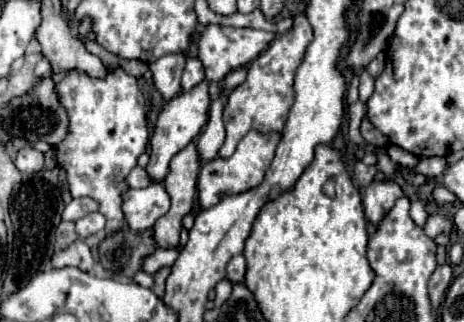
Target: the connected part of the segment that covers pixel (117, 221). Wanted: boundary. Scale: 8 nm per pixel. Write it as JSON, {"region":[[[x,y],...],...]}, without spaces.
{"region":[[[112,69],[106,79],[70,71],[56,85],[56,91],[70,117],[70,133],[56,147],[58,165],[68,173],[72,197],[92,197],[98,201],[98,211],[106,217],[106,233],[112,235],[112,231],[120,231],[126,223],[122,211],[122,193],[128,191],[126,177],[136,167],[150,139],[144,95],[136,77],[122,69]]]}

